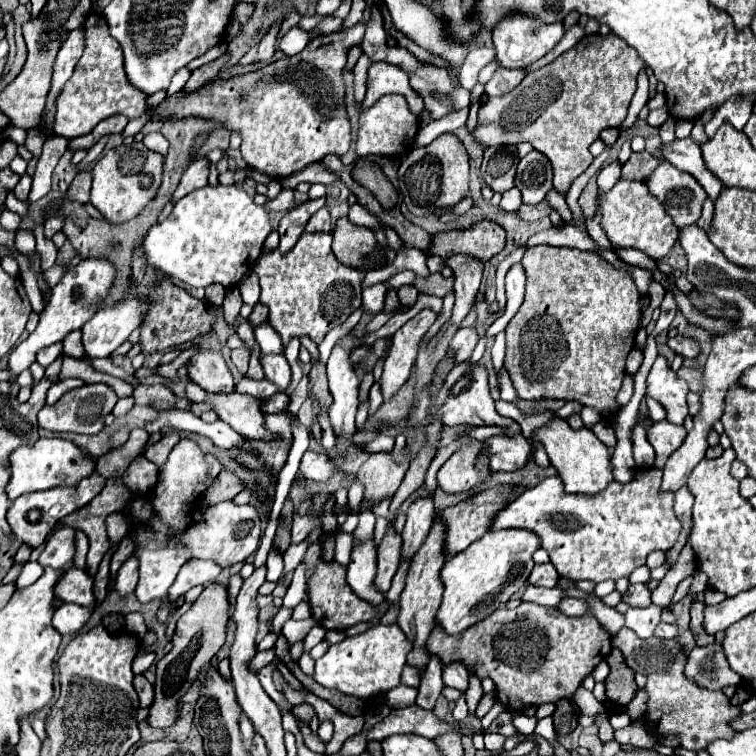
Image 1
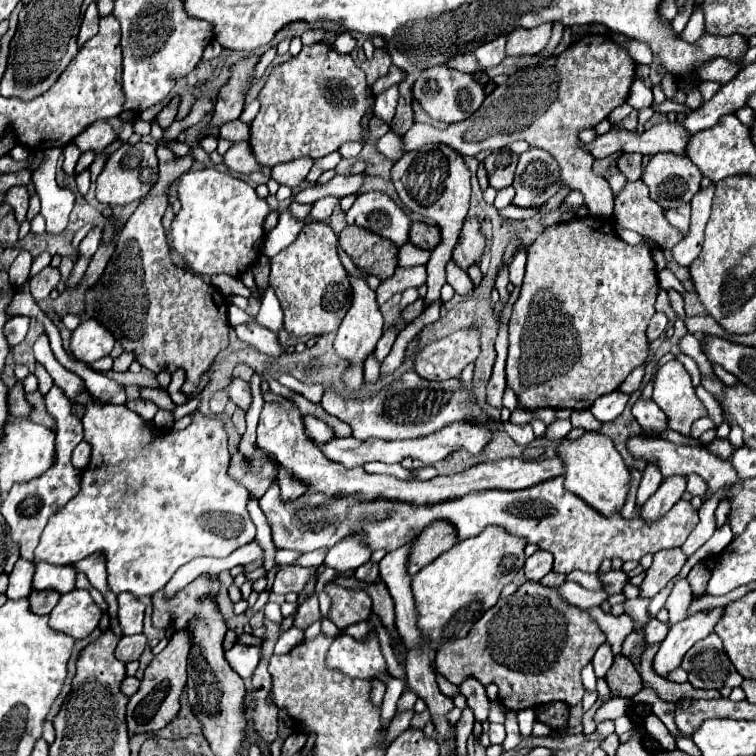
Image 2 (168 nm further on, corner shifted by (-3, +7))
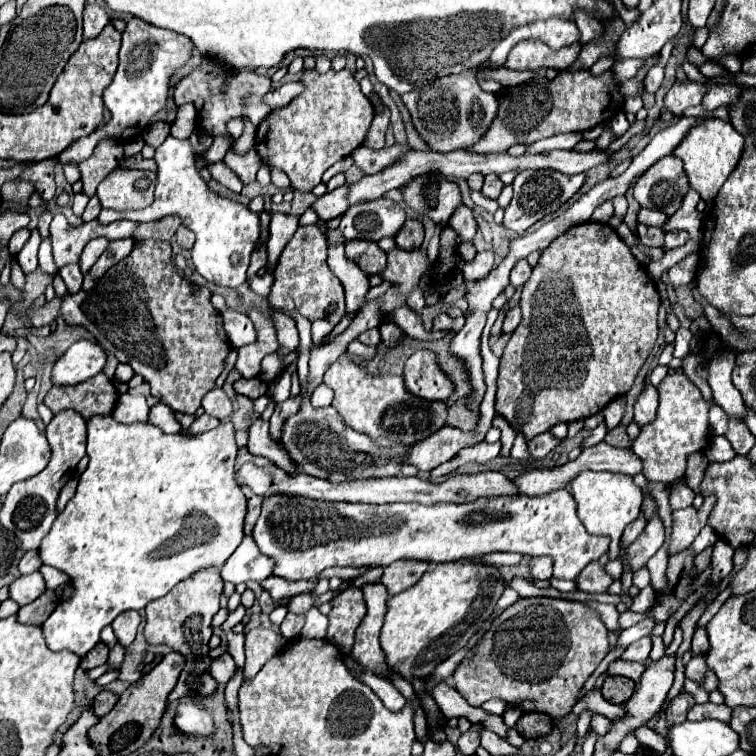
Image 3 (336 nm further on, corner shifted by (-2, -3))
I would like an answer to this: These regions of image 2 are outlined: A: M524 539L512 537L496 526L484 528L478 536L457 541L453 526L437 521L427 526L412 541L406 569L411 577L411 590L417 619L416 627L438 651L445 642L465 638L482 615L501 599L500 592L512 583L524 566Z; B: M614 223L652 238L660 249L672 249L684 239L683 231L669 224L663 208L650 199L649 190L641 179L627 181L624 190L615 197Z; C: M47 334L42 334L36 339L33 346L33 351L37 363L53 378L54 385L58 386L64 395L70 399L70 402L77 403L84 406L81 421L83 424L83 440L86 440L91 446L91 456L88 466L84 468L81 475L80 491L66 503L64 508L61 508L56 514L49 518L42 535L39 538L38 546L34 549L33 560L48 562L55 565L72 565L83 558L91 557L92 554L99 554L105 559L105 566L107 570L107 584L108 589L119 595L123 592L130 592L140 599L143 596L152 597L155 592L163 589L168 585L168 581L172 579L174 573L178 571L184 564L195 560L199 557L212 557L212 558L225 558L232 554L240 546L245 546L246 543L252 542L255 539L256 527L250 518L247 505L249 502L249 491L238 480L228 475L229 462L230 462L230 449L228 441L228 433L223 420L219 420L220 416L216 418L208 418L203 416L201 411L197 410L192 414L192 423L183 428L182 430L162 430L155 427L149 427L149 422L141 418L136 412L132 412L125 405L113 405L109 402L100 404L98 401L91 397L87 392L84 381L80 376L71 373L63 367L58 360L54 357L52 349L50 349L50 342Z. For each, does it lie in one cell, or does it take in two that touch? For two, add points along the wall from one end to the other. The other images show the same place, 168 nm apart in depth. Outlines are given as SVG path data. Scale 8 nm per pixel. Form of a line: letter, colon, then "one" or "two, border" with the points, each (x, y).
A: two, border (457, 542), (425, 564), (411, 577)
B: one
C: one

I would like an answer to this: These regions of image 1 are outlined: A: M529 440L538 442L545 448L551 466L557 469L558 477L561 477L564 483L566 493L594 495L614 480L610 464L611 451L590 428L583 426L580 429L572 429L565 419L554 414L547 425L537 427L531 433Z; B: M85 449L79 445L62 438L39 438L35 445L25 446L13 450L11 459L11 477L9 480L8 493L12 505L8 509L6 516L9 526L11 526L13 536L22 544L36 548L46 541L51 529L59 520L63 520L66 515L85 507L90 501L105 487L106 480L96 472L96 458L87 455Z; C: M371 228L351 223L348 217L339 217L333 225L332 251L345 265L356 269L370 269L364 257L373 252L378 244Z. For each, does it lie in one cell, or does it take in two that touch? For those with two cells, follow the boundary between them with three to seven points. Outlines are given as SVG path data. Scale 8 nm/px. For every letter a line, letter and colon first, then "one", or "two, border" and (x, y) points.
A: one
B: two, border (95, 472), (90, 476), (86, 476), (75, 486), (34, 490), (21, 494), (12, 500)
C: one

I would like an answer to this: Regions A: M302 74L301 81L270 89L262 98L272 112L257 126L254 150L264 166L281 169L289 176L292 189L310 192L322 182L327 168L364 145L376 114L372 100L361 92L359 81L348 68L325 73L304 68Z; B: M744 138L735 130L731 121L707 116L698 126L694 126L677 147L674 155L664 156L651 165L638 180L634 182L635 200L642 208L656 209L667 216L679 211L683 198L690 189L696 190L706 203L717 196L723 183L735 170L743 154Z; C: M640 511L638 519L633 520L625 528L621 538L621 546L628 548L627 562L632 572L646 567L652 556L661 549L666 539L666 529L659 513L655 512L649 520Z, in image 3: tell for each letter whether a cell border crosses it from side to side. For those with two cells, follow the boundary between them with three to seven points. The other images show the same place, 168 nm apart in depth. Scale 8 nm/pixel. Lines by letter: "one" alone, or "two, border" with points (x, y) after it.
A: two, border (301, 81), (303, 88), (300, 92), (284, 105), (272, 109)
B: two, border (673, 155), (682, 162), (690, 188)
C: two, border (647, 520), (640, 534), (628, 547)

